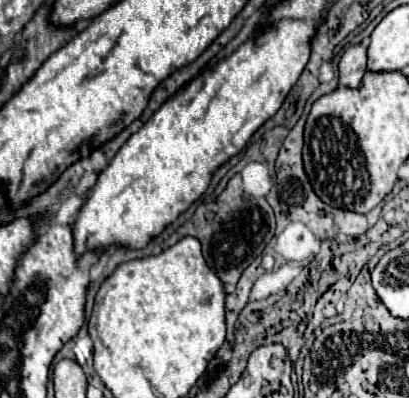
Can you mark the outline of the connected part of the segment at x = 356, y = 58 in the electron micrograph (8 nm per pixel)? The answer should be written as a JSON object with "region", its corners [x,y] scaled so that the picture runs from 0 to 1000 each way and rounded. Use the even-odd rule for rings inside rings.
{"region":[[[885,111],[856,116],[826,156],[826,206],[831,216],[875,221],[885,206],[885,191],[895,186],[895,121]]]}

